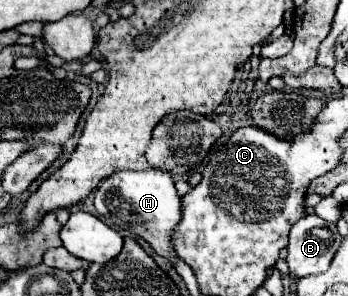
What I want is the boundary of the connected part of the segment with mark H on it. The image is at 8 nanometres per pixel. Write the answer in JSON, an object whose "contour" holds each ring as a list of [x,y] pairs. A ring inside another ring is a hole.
{"contour":[[[146,169],[114,173],[106,177],[96,189],[94,205],[106,225],[142,237],[170,265],[178,261],[178,255],[172,245],[172,233],[182,217],[182,197],[176,193],[172,175],[168,171]]]}

